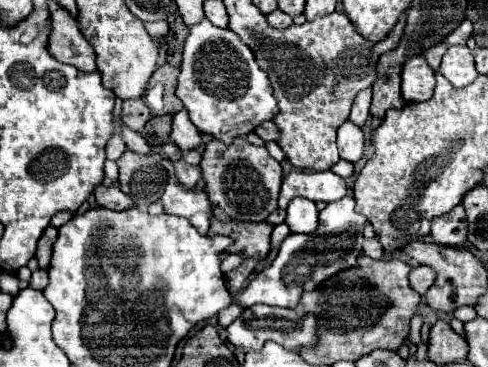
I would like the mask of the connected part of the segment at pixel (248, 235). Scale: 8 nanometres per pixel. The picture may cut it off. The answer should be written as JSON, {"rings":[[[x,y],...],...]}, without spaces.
{"rings":[[[212,217],[212,225],[208,231],[208,237],[214,235],[226,235],[234,239],[234,243],[226,249],[226,253],[238,253],[244,259],[264,259],[270,253],[270,235],[272,235],[270,223],[242,223],[232,219],[218,219]]]}

